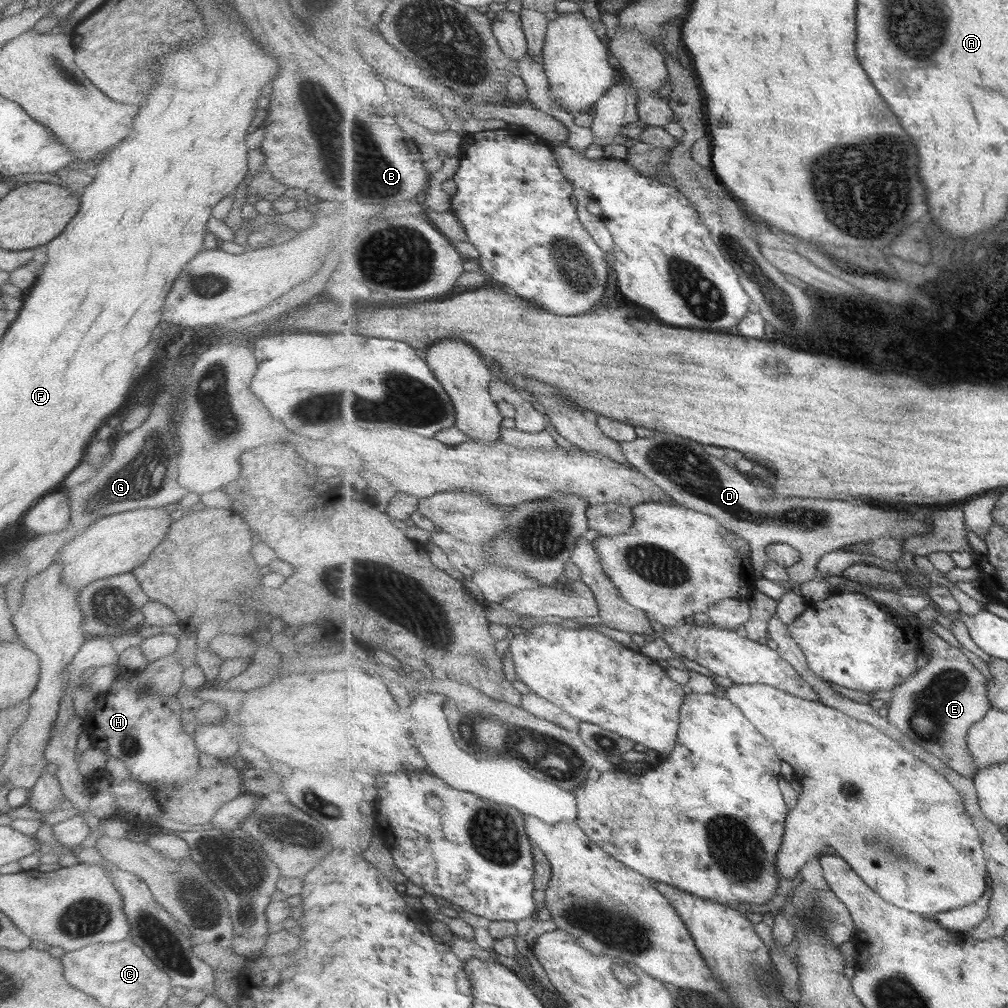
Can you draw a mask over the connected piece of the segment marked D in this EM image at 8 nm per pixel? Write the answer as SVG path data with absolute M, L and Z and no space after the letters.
M638 438L634 442L622 442L624 453L628 461L638 471L647 474L660 488L668 492L680 505L688 507L692 510L698 510L704 514L711 514L717 518L724 526L729 529L736 530L736 534L748 539L753 545L753 552L755 555L754 564L758 571L764 574L771 557L767 552L767 545L774 542L784 543L794 546L800 550L802 560L794 566L786 567L786 572L790 574L790 586L785 587L785 594L792 591L792 584L802 584L803 582L810 582L810 580L820 579L819 565L824 559L824 556L841 550L844 546L850 544L860 544L861 542L874 542L880 540L885 536L895 538L896 540L906 540L912 536L920 536L928 533L928 522L916 520L911 517L908 512L898 512L891 509L881 509L879 507L872 507L869 504L856 505L845 500L827 500L816 498L800 498L800 497L760 497L756 485L751 481L751 477L738 468L728 466L724 462L724 458L716 458L712 454L706 452L706 448L702 443L695 441L691 442L677 442L677 444L667 446L664 438Z

